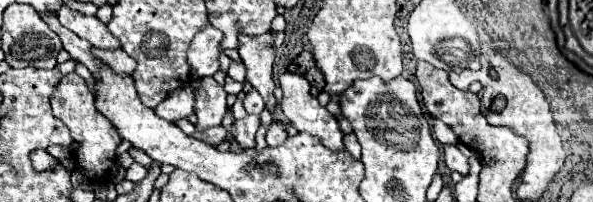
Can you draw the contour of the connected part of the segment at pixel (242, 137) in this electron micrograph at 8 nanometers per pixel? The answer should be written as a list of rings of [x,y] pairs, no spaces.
[[[247,115],[245,119],[237,121],[237,133],[235,141],[241,145],[241,149],[253,149],[255,147],[255,133],[259,129],[259,117],[257,115]]]

